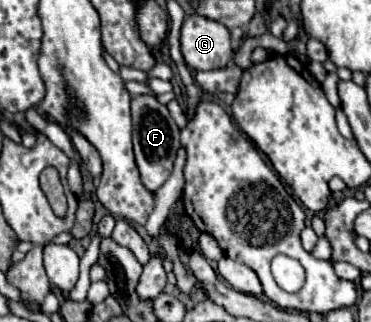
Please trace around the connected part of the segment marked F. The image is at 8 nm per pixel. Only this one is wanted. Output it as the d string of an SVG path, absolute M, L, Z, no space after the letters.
M132 96L132 144L140 180L146 190L156 192L168 180L176 150L180 146L180 128L156 96Z

